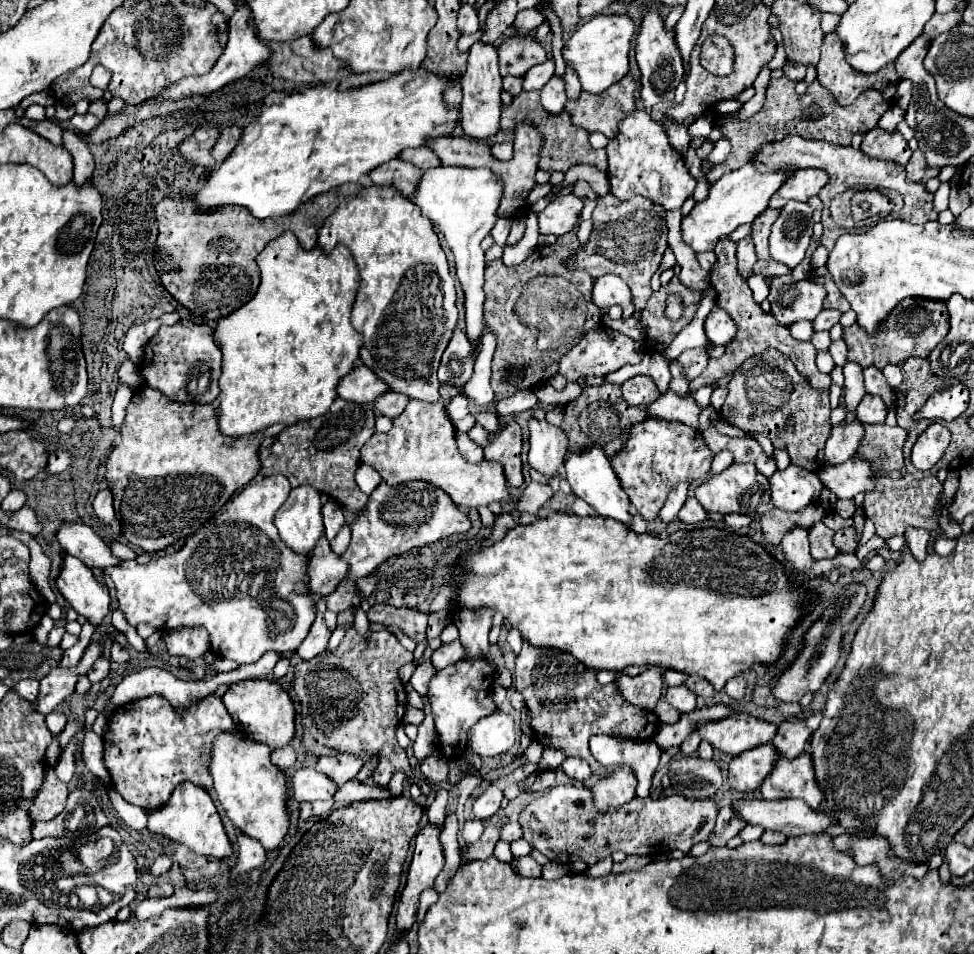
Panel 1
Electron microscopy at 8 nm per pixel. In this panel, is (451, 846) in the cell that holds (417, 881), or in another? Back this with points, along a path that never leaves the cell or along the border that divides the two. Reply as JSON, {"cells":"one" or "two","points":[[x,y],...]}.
{"cells":"two","points":[[434,887],[436,878],[442,872],[445,865],[444,848],[442,846],[442,842],[440,842],[440,835],[443,830],[443,825]]}

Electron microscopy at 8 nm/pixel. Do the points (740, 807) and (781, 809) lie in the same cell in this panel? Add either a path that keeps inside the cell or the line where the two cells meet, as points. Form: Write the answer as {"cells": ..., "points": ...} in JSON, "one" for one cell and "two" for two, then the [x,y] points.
{"cells":"one","points":[[761,809]]}

